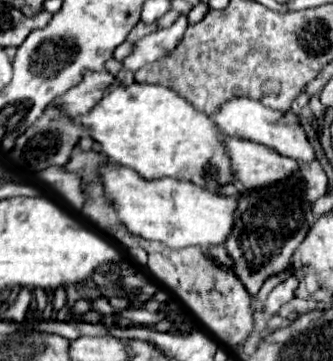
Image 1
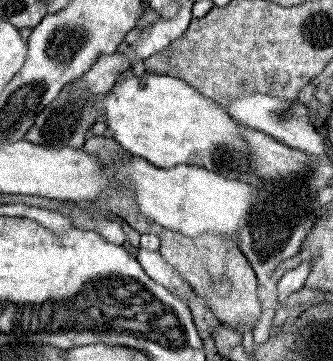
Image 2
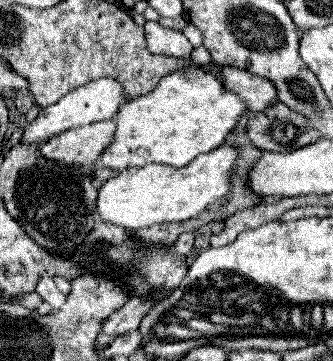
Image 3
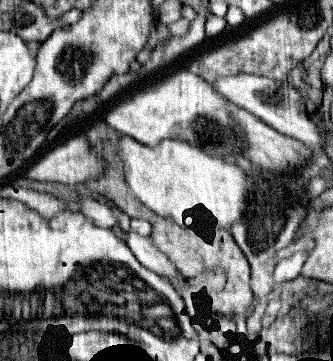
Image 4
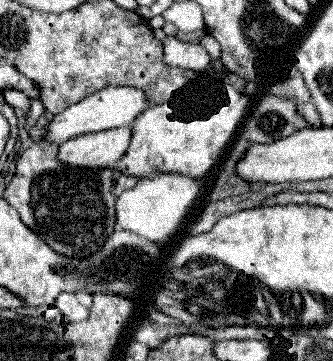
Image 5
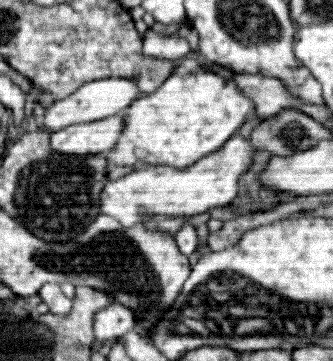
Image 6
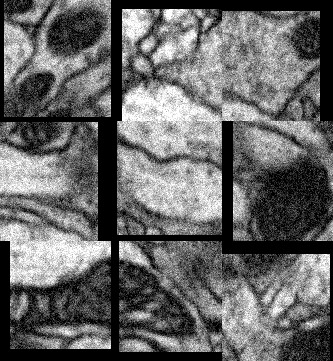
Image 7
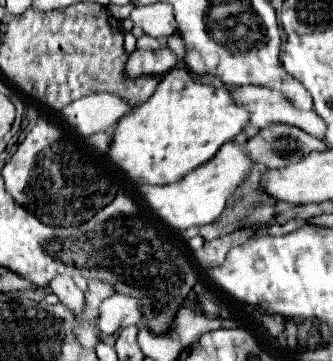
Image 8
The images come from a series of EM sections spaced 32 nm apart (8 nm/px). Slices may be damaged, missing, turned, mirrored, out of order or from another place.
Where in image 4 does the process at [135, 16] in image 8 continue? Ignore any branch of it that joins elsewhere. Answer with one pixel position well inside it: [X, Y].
[170, 11]

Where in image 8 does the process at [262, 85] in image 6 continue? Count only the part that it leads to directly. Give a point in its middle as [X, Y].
[268, 107]

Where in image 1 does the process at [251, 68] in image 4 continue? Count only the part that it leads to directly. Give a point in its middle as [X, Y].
[248, 50]

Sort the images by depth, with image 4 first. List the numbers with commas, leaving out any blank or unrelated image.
4, 2, 1, 7, 3, 5, 6, 8

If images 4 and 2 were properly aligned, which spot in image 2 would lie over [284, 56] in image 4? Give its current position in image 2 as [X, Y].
[296, 74]

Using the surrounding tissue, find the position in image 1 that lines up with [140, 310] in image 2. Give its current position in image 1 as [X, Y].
[149, 299]

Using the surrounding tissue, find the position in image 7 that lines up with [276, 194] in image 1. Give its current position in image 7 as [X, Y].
[296, 183]

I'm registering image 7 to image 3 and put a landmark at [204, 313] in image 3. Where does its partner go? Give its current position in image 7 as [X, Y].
[135, 304]

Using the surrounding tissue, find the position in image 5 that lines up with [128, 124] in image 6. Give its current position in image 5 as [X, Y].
[141, 132]

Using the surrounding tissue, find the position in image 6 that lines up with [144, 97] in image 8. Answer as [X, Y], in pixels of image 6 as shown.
[158, 82]

